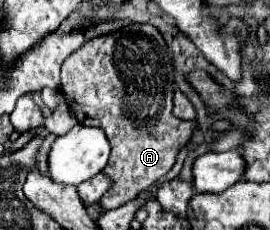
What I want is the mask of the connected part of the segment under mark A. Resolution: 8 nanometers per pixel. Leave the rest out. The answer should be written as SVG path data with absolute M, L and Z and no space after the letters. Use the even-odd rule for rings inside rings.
M133 24L91 38L63 62L61 90L67 96L67 104L75 112L79 124L103 128L111 144L111 158L103 172L111 176L113 186L101 198L101 206L105 210L121 206L123 202L135 198L141 190L149 188L153 182L163 178L173 168L179 150L185 144L189 144L197 120L179 120L173 116L171 112L171 98L175 90L173 84L175 84L175 64L171 50L163 34L151 24Z

